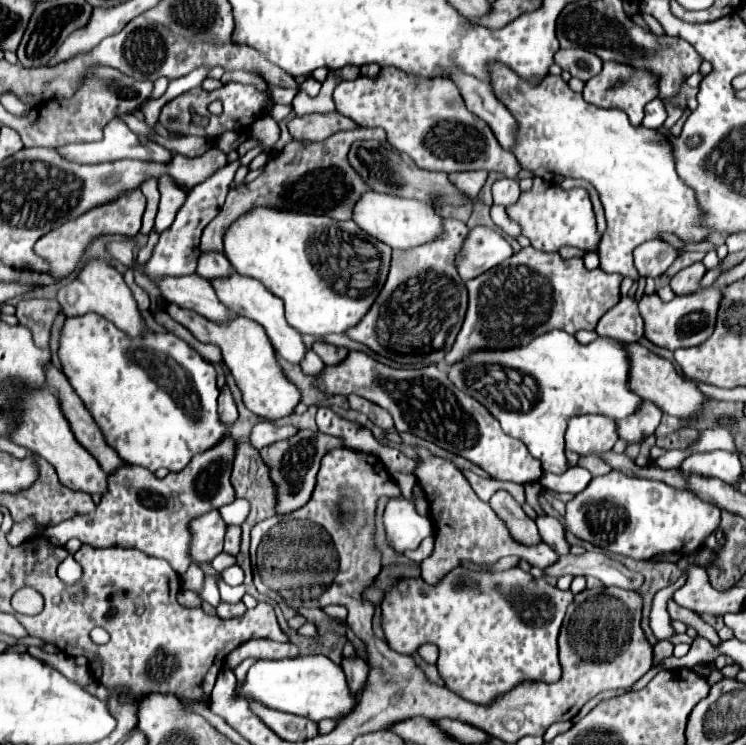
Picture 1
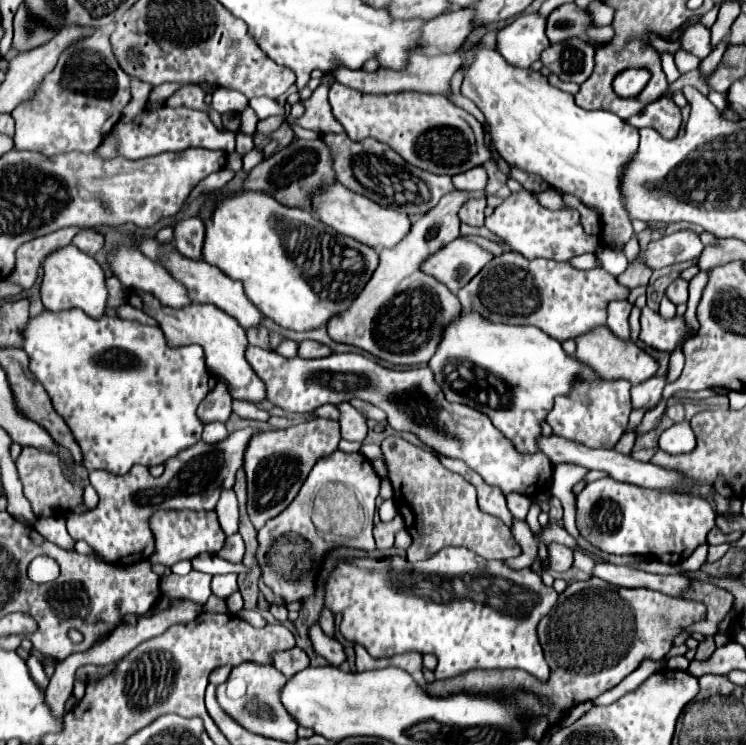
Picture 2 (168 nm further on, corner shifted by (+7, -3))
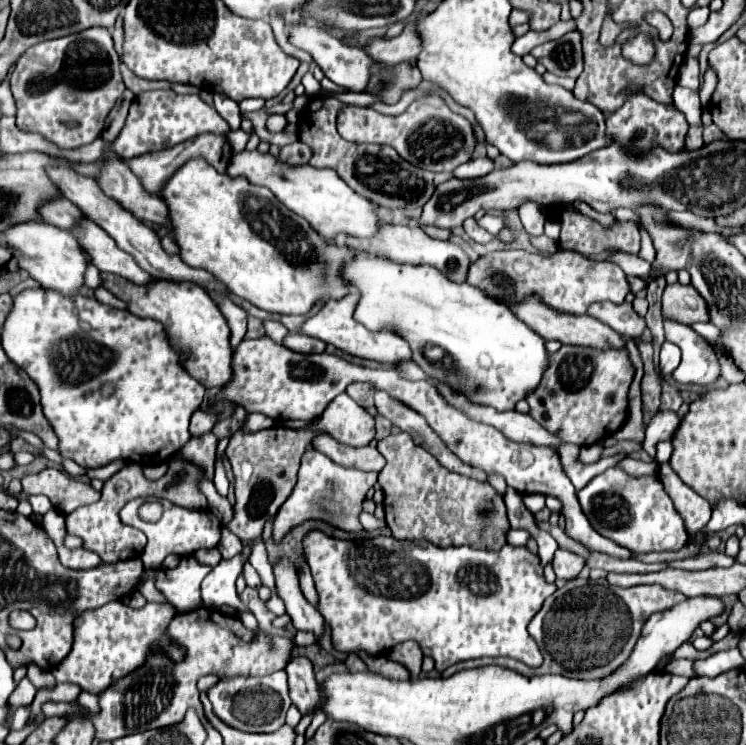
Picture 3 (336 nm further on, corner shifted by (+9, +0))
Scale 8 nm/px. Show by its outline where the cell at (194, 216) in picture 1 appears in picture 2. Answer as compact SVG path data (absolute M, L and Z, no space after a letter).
M84 227L84 229L80 229L80 231L74 235L72 243L74 243L80 251L84 251L84 253L88 253L88 255L94 255L96 251L102 249L104 237L102 237L102 233Z

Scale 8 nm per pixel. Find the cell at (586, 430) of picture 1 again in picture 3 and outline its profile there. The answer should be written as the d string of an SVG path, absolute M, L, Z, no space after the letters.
M562 346L550 356L550 368L540 388L526 398L530 416L568 444L592 446L626 424L632 378L634 368L628 360L628 352L594 352L592 348Z

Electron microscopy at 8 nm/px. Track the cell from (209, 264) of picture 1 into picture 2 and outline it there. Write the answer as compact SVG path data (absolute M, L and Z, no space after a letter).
M188 217L174 223L174 245L182 255L190 259L202 259L202 243L204 223L198 217Z

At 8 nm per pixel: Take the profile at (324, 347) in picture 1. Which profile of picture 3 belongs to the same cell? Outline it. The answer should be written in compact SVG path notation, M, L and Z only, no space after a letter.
M288 334L286 340L284 340L284 346L294 350L294 352L300 352L300 354L314 354L314 352L326 350L326 344L322 340L310 338L310 336L304 336L304 334Z

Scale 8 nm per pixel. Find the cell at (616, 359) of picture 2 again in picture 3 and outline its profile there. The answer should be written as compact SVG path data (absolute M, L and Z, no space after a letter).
M526 300L526 304L518 304L518 308L512 308L514 314L518 314L518 318L526 324L530 324L530 328L534 328L534 332L538 332L544 340L558 340L562 344L570 344L570 346L584 346L584 348L596 348L596 350L624 350L626 342L622 338L622 334L614 332L610 326L606 326L604 322L592 318L592 316L562 316L558 312L550 312L550 308L546 308L542 304L542 300Z

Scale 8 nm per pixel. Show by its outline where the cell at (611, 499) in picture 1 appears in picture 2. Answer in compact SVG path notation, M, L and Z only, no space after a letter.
M612 477L588 483L576 497L576 505L578 531L594 547L614 555L648 555L668 565L686 561L698 545L706 543L708 531L716 525L712 507L702 499L664 495L664 491L648 491Z

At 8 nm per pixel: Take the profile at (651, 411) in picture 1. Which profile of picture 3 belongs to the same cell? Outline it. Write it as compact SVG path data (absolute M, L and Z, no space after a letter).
M664 342L662 350L660 350L662 376L670 376L670 372L674 372L678 364L680 364L680 348L672 342Z

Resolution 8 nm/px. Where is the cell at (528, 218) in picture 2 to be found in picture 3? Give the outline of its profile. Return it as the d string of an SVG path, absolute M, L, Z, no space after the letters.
M486 214L484 218L478 220L478 224L484 226L490 234L496 236L502 228L506 228L506 216L502 216L502 214L500 214L500 216L496 216L496 214Z

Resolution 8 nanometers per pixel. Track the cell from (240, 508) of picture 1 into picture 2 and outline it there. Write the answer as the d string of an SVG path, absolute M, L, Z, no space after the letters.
M234 489L222 491L220 501L216 505L216 513L226 535L232 535L238 531L238 501L236 501Z

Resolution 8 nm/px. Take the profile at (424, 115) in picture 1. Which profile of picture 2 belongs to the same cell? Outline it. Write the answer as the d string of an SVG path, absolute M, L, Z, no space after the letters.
M332 83L330 105L334 117L352 141L374 137L392 147L414 167L440 175L458 175L490 159L484 147L482 125L464 109L452 105L444 95L402 91L390 95L358 93L346 85Z

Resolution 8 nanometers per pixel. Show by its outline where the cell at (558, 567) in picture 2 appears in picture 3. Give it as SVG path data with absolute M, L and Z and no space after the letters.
M558 548L556 554L554 554L554 560L552 560L552 568L556 572L558 578L564 578L564 580L572 580L580 574L580 570L584 568L584 560L570 552L570 550L562 550Z

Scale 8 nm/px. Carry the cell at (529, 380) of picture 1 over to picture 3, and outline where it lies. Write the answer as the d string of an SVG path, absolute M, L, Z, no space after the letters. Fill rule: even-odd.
M356 252L354 260L348 260L342 272L346 280L350 280L350 284L360 292L354 318L370 330L394 328L396 332L402 332L414 348L414 362L426 372L426 376L446 384L454 394L466 396L472 404L492 406L498 412L508 412L514 410L520 400L526 400L526 396L542 382L544 372L550 366L546 340L528 328L506 306L482 296L482 292L470 284L456 284L430 266L394 264L382 256L370 256L368 252ZM434 348L440 352L430 356Z

